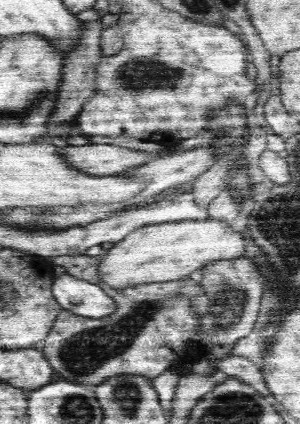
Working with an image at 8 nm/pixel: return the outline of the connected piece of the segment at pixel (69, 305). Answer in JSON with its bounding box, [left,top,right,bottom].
[50,272,117,319]

